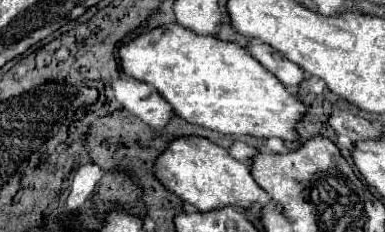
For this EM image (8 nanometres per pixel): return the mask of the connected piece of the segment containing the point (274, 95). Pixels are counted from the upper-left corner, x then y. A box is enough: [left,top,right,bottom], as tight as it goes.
[119,23,305,141]

